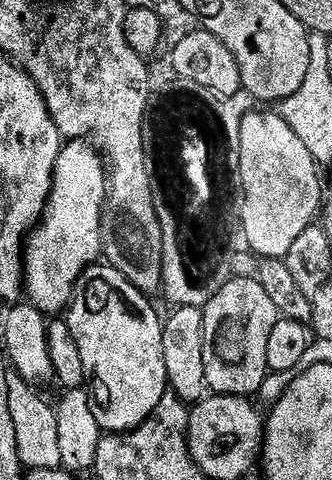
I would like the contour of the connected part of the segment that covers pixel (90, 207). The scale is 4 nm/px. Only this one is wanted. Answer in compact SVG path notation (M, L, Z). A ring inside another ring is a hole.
M74 140L60 149L56 173L52 179L52 193L39 224L32 229L24 249L24 275L26 296L34 307L45 314L60 314L71 305L84 272L101 259L104 239L100 233L100 221L104 215L104 203L108 201L110 185L106 175L106 161L91 143Z

